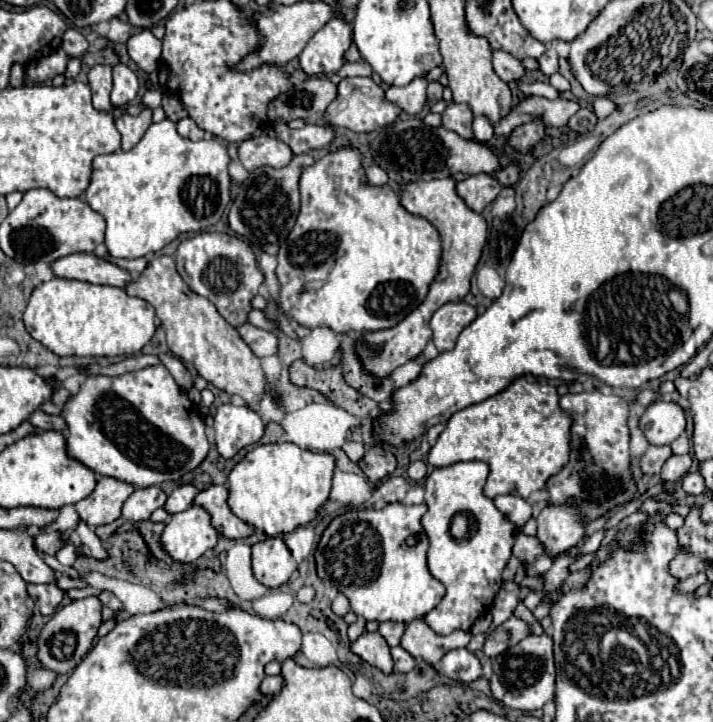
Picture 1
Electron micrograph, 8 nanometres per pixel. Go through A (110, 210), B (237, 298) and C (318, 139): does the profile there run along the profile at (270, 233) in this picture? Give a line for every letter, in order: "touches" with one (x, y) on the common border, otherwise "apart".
A: touches (228, 204)
B: touches (243, 239)
C: touches (304, 153)

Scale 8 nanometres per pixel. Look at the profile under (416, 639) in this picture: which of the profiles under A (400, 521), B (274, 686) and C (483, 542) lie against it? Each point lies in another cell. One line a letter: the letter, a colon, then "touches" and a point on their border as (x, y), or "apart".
A: touches (414, 620)
B: apart
C: touches (443, 634)

